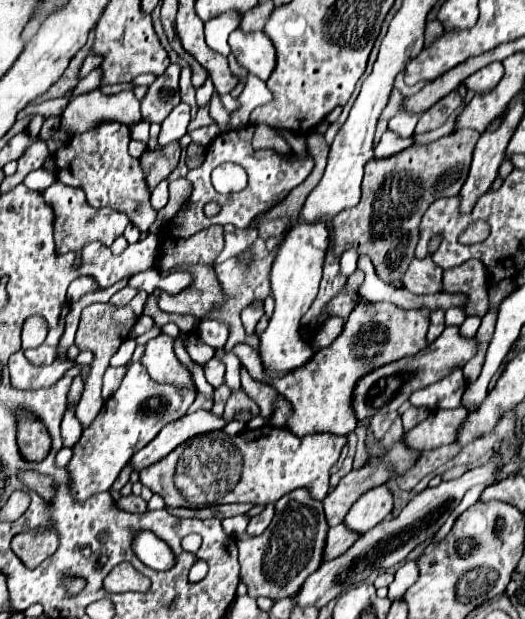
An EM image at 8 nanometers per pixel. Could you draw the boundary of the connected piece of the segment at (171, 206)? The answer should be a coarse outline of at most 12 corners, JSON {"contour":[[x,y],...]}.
{"contour":[[186,179],[170,183],[170,201],[158,213],[152,233],[158,233],[190,197]]}

